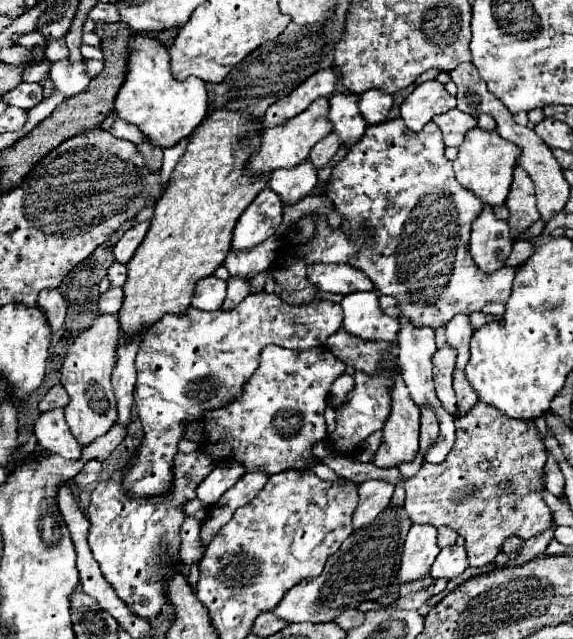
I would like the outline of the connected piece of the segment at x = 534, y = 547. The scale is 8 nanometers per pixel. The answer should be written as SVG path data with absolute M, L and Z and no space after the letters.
M552 522L552 528L550 528L550 530L534 536L534 538L530 538L530 540L526 540L524 546L522 546L522 550L520 550L520 554L514 556L514 558L510 558L508 566L518 566L518 564L522 564L522 562L528 562L528 560L540 556L540 554L546 550L546 546L554 540L554 530L556 530L556 524Z

